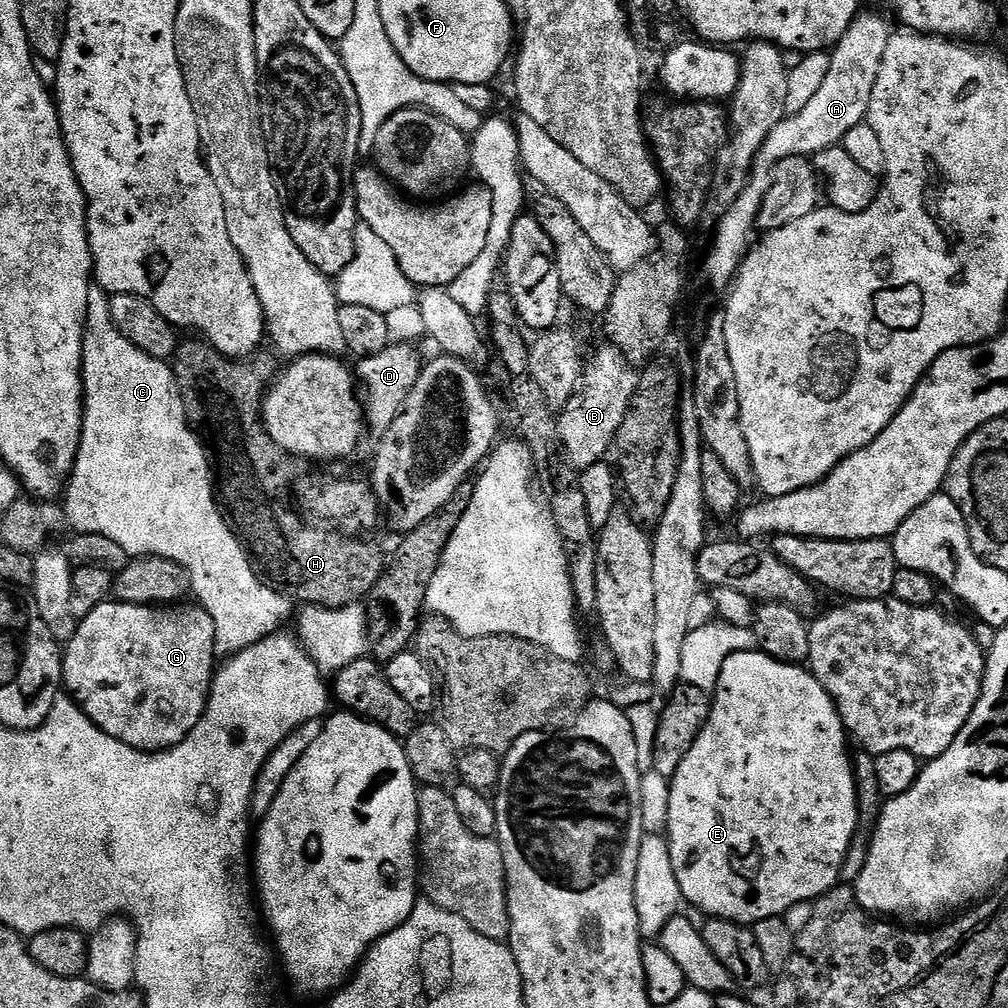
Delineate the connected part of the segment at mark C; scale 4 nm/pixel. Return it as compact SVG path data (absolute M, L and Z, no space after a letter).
M93 286L90 290L88 321L84 324L84 370L82 373L84 378L84 425L80 435L80 449L76 455L76 465L72 467L72 474L68 477L66 491L62 496L62 507L67 523L71 527L73 524L78 531L85 532L88 536L100 535L102 539L117 544L122 551L129 552L129 557L157 556L181 564L188 571L188 577L192 580L191 595L193 597L196 595L195 599L198 601L199 607L205 608L210 614L210 618L214 618L217 657L231 658L236 653L254 646L259 640L264 640L277 630L283 629L280 627L283 626L284 619L288 615L290 615L289 617L293 615L293 601L283 591L277 590L267 582L262 582L244 545L240 543L235 531L230 527L229 521L218 503L217 493L214 491L214 472L210 467L209 453L200 437L188 426L186 410L180 397L180 388L176 384L173 365L167 360L159 360L138 350L138 346L134 346L134 342L130 342L117 330L110 314L109 299L109 293L99 286Z

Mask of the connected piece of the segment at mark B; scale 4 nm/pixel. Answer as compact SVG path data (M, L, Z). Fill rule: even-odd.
M611 346L603 347L590 356L584 374L580 377L580 385L574 390L570 402L566 402L566 406L558 412L560 446L564 450L564 459L577 473L585 472L590 466L601 463L607 457L604 455L613 451L618 426L622 426L622 418L628 412L632 396L636 392L637 369L625 360L618 349Z

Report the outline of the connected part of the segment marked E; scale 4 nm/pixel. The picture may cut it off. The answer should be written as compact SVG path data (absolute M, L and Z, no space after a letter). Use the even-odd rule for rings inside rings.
M736 652L726 662L722 662L716 691L712 696L710 718L698 734L690 754L682 758L682 766L670 777L672 789L668 792L668 832L666 839L670 846L670 862L674 862L674 878L678 878L681 897L692 903L693 909L704 913L705 917L718 920L732 920L736 924L751 926L762 918L783 916L790 906L815 902L825 896L831 888L840 884L840 871L852 839L858 835L862 809L858 803L854 760L848 756L850 737L844 731L844 723L838 714L836 704L830 694L818 682L818 678L807 667L778 661L765 652Z

